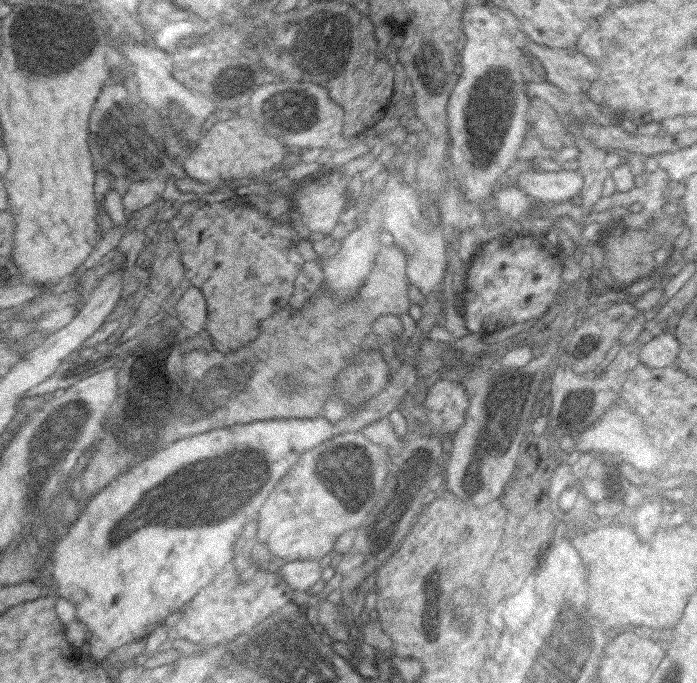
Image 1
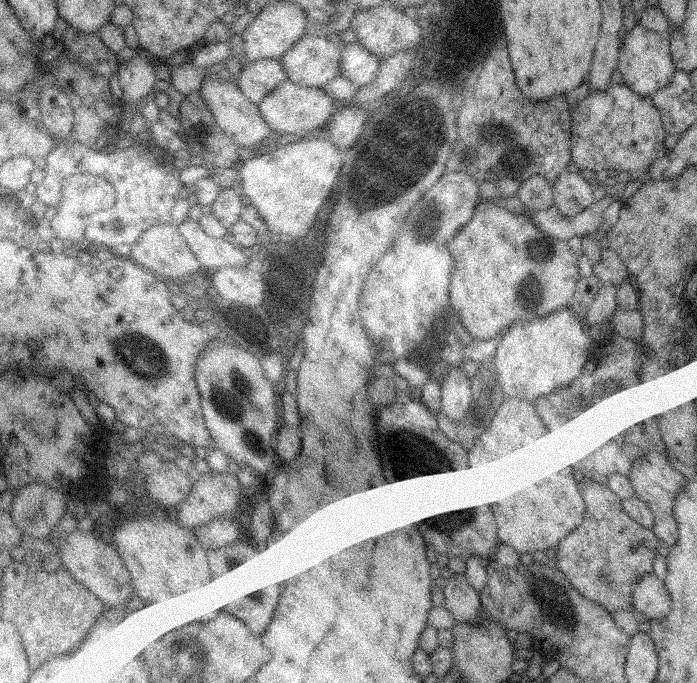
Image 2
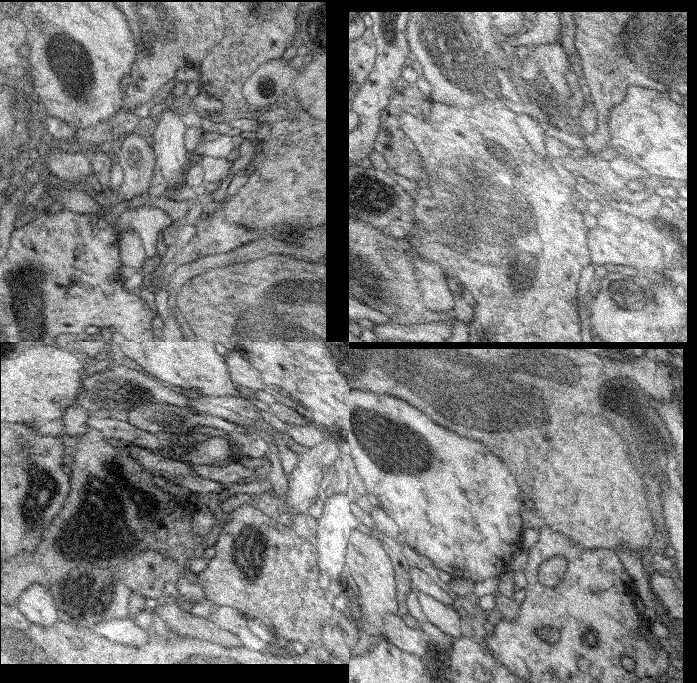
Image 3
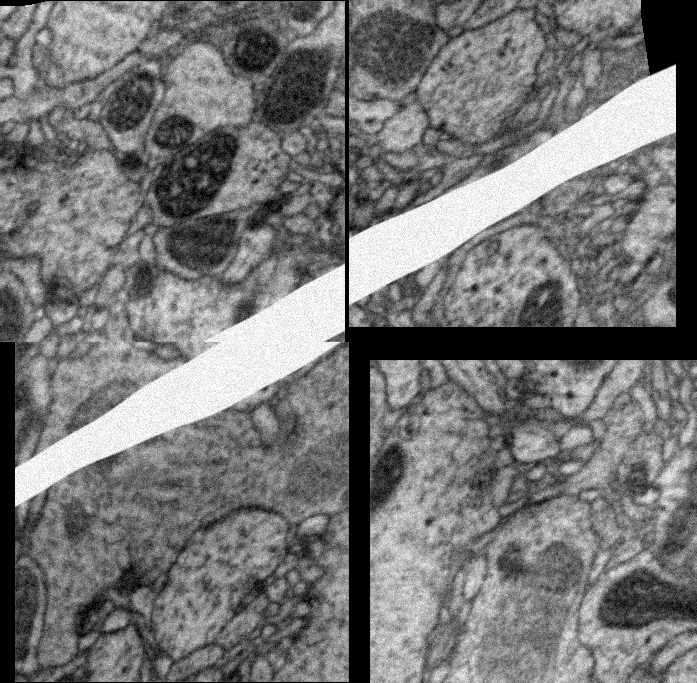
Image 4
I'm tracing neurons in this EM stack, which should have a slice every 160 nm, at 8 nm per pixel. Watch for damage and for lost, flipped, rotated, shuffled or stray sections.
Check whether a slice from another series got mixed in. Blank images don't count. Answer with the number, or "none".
2

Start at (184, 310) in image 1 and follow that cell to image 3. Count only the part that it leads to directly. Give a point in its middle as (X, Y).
(36, 604)

